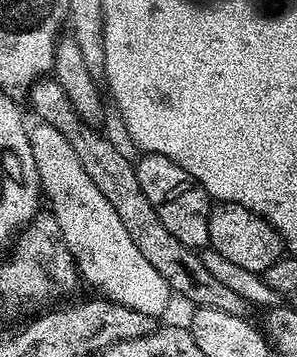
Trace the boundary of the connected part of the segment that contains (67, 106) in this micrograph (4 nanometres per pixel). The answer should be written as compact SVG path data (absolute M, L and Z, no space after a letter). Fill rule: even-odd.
M52 77L37 80L29 89L27 104L38 116L40 122L51 125L67 137L67 142L71 144L71 149L75 149L75 154L79 156L79 161L83 161L83 170L95 185L99 185L99 193L111 201L119 221L123 221L127 234L131 241L139 248L139 253L151 261L151 266L155 268L155 273L167 281L170 292L174 296L182 295L187 302L193 303L194 308L206 307L207 309L219 309L219 313L231 313L235 317L249 319L251 304L239 293L233 292L228 285L223 285L203 265L200 254L194 248L183 245L183 241L175 241L171 233L159 221L155 209L151 209L151 201L143 193L143 188L139 186L139 177L134 160L128 159L111 140L96 127L92 127L79 113L75 113L75 105L71 105L67 93L63 93L63 85Z

